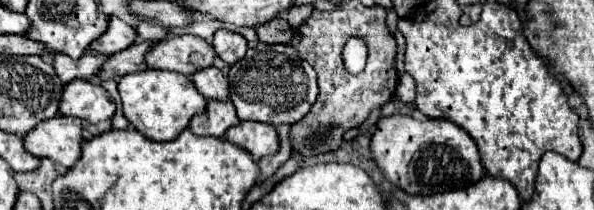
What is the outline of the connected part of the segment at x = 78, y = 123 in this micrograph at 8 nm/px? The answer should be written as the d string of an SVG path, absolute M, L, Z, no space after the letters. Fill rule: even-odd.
M55 116L39 122L25 138L25 150L37 158L49 158L71 168L81 156L83 120Z

